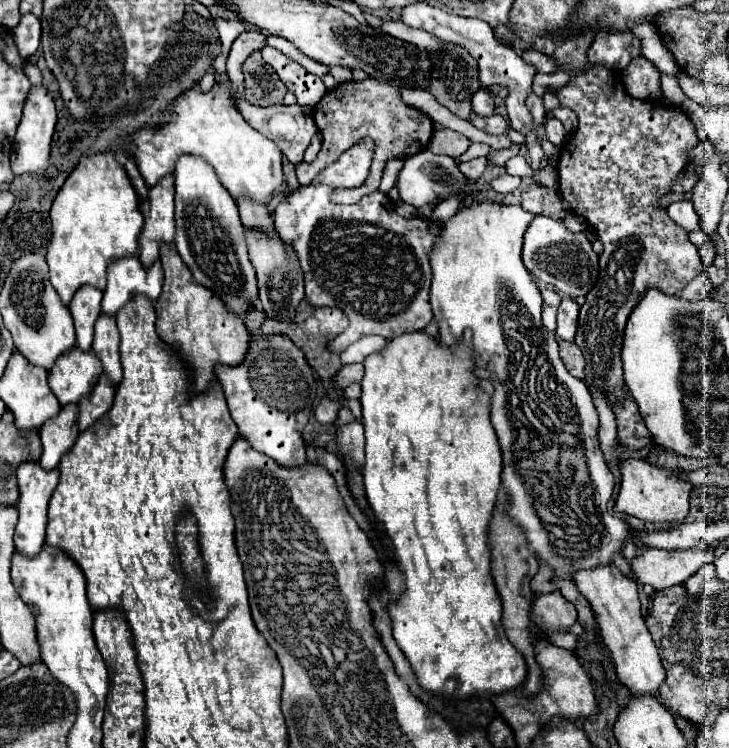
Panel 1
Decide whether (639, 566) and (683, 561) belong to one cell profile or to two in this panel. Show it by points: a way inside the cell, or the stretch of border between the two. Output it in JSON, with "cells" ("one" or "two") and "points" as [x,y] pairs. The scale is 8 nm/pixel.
{"cells":"one","points":[[661,566]]}

